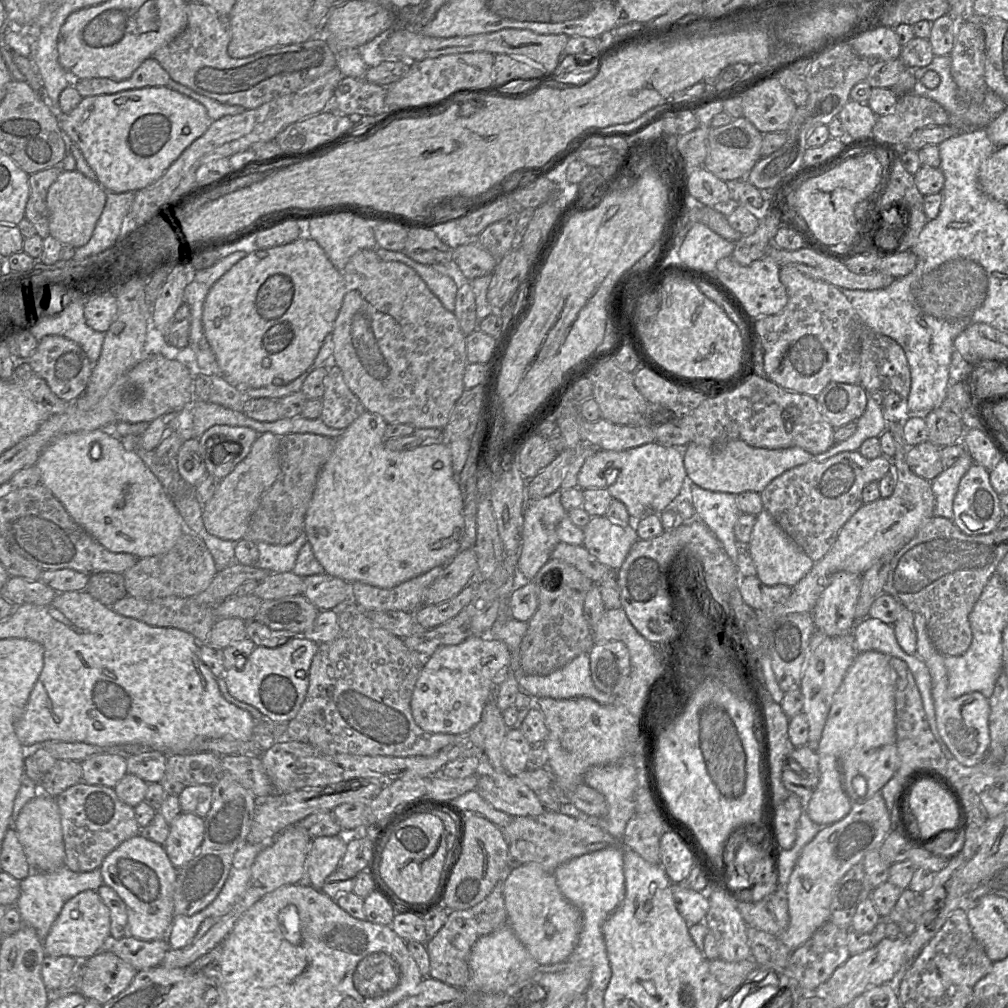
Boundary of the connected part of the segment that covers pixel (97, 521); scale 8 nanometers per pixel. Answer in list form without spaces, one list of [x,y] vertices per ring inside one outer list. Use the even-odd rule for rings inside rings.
[[[109,429],[60,437],[43,450],[35,465],[40,471],[40,483],[54,494],[80,527],[113,553],[129,553],[139,559],[162,555],[187,531],[158,478]]]

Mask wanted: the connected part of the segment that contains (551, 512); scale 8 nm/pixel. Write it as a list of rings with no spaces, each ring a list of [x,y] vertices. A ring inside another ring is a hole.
[[[559,489],[551,495],[538,500],[526,500],[518,561],[519,582],[534,581],[538,571],[551,559],[553,550],[560,542],[557,535],[557,526],[568,516],[568,512],[561,504],[562,491]]]

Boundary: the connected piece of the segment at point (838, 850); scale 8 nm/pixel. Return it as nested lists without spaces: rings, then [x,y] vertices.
[[[877,792],[864,803],[854,805],[843,819],[822,827],[803,847],[786,887],[789,924],[786,930],[777,936],[790,951],[803,945],[819,928],[830,921],[830,905],[836,884],[854,865],[863,860],[867,852],[878,849],[892,829],[891,815],[881,793]]]

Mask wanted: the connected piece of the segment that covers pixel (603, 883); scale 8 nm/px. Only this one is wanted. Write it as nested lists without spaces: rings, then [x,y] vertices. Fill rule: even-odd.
[[[621,842],[619,846],[611,846],[575,857],[559,865],[553,873],[562,894],[579,909],[582,915],[582,928],[578,943],[567,961],[573,963],[581,960],[590,961],[590,965],[592,966],[590,985],[601,991],[605,991],[611,979],[611,967],[606,951],[602,925],[604,921],[620,906],[625,897],[623,847],[621,846]]]

